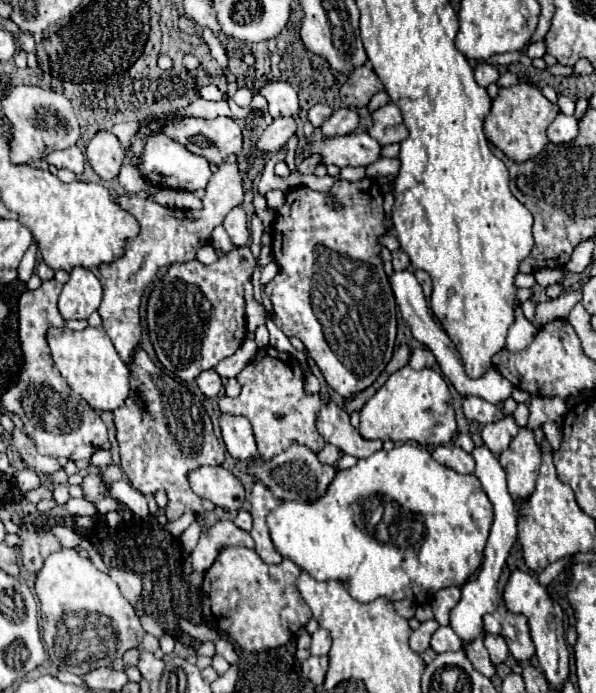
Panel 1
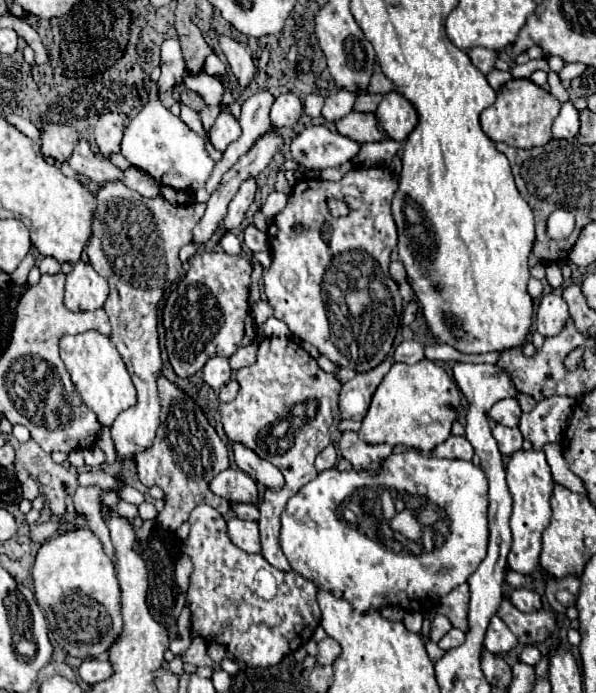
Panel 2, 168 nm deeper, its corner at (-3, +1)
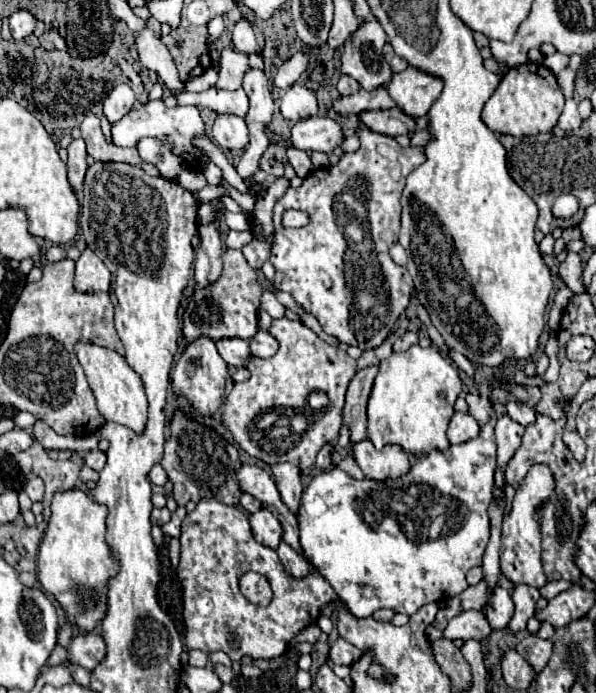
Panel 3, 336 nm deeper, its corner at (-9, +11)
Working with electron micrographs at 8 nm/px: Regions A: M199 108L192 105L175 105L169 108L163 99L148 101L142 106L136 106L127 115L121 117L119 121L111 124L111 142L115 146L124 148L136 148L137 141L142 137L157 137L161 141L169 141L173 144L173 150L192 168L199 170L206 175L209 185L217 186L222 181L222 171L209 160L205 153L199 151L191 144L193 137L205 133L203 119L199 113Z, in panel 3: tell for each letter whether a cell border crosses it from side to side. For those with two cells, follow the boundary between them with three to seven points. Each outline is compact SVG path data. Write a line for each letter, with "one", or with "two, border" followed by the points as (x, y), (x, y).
A: one

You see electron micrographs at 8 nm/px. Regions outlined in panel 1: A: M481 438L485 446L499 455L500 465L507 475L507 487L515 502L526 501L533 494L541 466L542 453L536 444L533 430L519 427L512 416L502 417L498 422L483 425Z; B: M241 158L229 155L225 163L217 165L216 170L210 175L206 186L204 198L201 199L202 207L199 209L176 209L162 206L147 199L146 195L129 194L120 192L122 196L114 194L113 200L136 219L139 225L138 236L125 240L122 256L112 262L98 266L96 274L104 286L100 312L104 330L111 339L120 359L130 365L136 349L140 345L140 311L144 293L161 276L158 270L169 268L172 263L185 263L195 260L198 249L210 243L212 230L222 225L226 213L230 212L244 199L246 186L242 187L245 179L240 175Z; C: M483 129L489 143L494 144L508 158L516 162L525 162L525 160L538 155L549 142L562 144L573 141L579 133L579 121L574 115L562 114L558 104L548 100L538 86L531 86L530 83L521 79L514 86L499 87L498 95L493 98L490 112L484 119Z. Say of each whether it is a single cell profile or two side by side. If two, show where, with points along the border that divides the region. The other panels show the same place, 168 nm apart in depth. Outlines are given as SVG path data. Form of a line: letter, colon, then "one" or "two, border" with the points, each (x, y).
A: two, border (519, 427), (507, 448), (498, 454)
B: one
C: two, border (560, 112), (547, 126), (546, 135), (549, 141)

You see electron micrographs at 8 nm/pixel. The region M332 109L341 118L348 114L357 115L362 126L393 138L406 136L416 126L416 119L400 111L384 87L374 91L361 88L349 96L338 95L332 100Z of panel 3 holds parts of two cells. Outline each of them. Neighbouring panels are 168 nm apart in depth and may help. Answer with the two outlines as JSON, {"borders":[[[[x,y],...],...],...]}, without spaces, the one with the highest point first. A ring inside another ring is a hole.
{"borders":[[[[379,87],[374,91],[364,91],[361,88],[352,95],[338,95],[332,100],[332,109],[341,118],[347,117],[348,114],[358,116],[367,111],[388,110],[396,107],[395,101],[384,87]]],[[[397,107],[388,110],[375,110],[360,113],[358,115],[362,126],[367,126],[376,133],[397,137],[407,135],[415,129],[416,119],[400,111]]]]}

